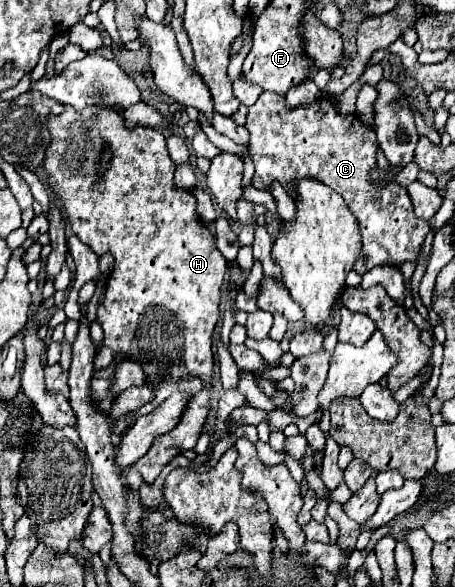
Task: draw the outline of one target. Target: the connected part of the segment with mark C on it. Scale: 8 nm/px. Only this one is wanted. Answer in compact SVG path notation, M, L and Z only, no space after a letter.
M264 91L260 95L260 99L248 109L246 129L250 131L248 151L254 161L252 187L268 189L272 181L280 181L284 187L290 187L290 181L294 181L294 179L312 177L312 179L326 183L332 191L342 195L348 209L356 215L358 225L360 225L360 233L362 233L362 253L354 263L356 273L364 275L366 271L370 271L376 265L386 265L386 263L400 263L402 265L406 261L416 261L418 251L430 231L430 225L428 225L428 221L422 221L414 215L412 201L410 201L406 187L402 187L398 183L390 183L390 185L378 189L378 187L370 185L370 181L366 181L366 173L372 167L376 167L378 141L376 141L376 133L372 127L362 125L362 121L358 121L358 117L354 117L354 115L348 115L348 117L338 115L334 101L328 97L318 97L308 107L288 109L284 105L282 95Z

